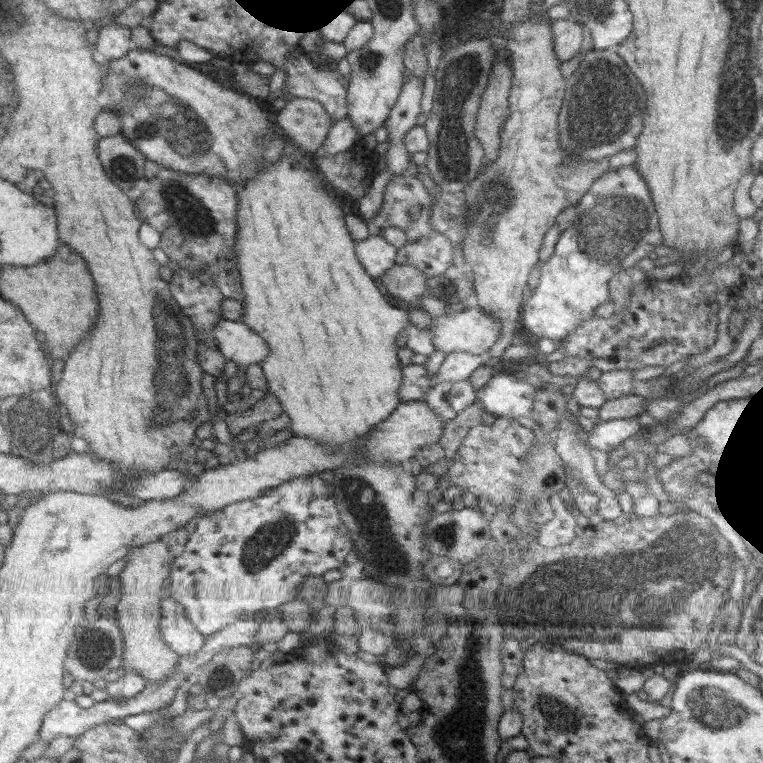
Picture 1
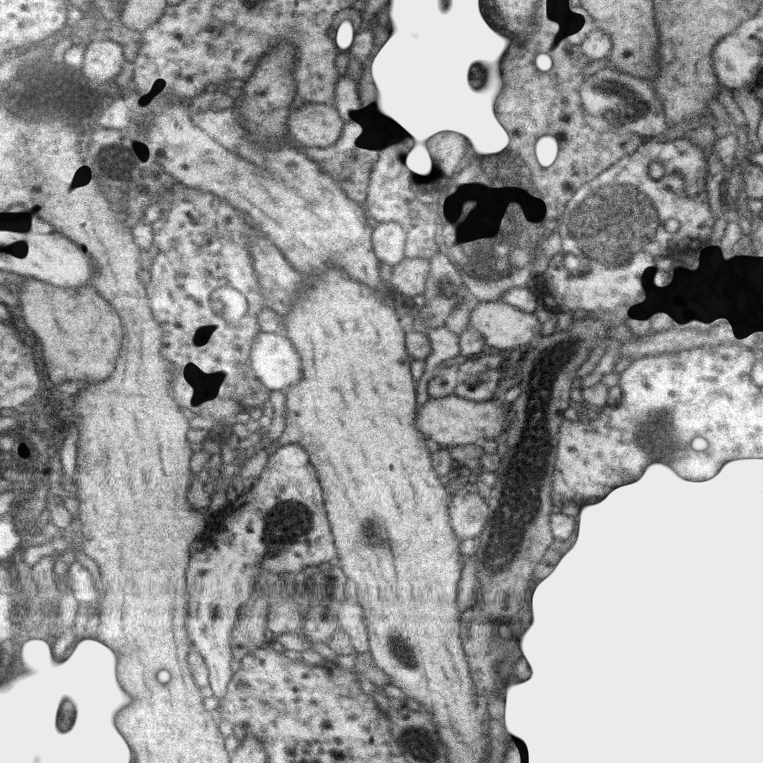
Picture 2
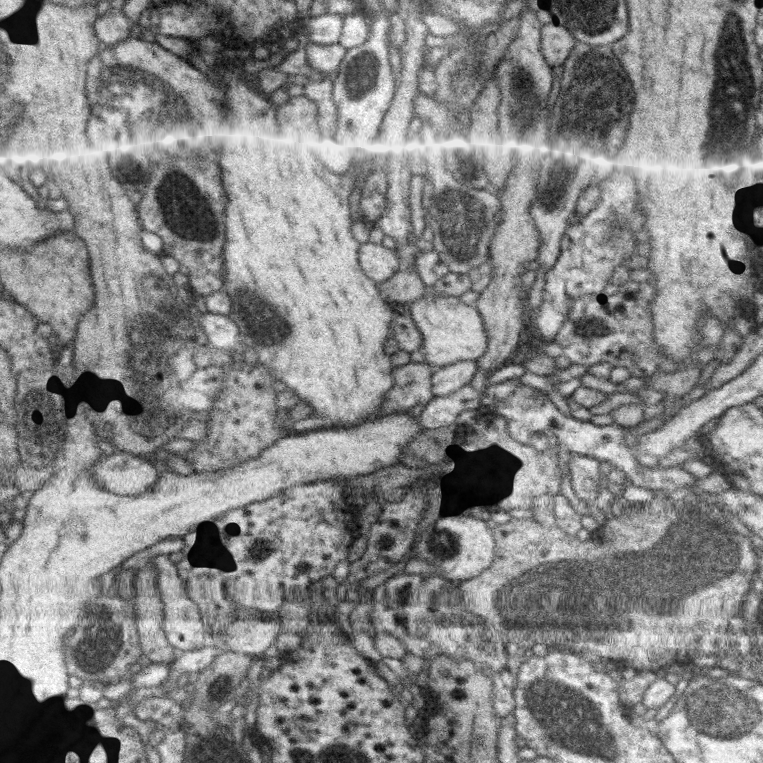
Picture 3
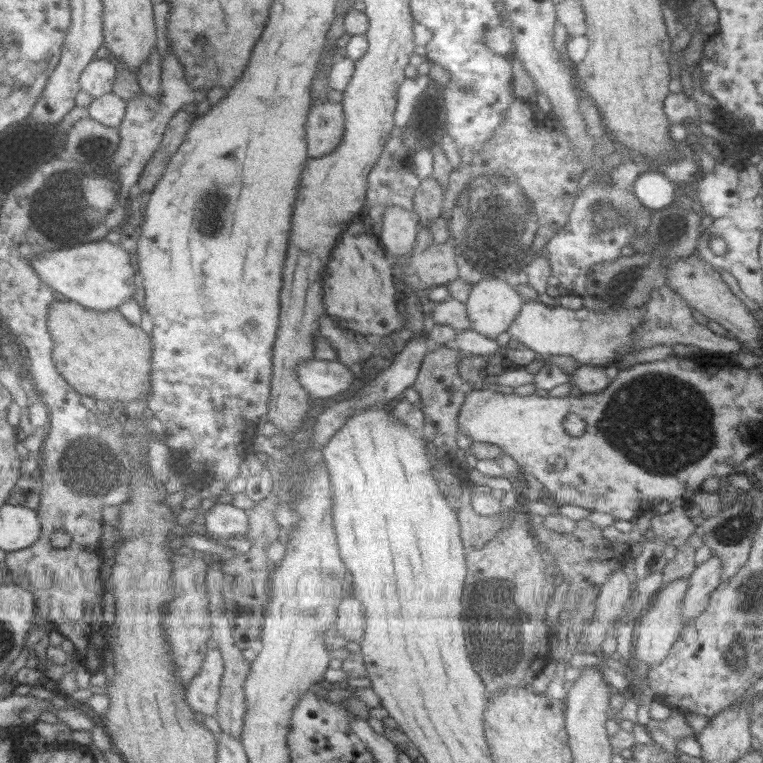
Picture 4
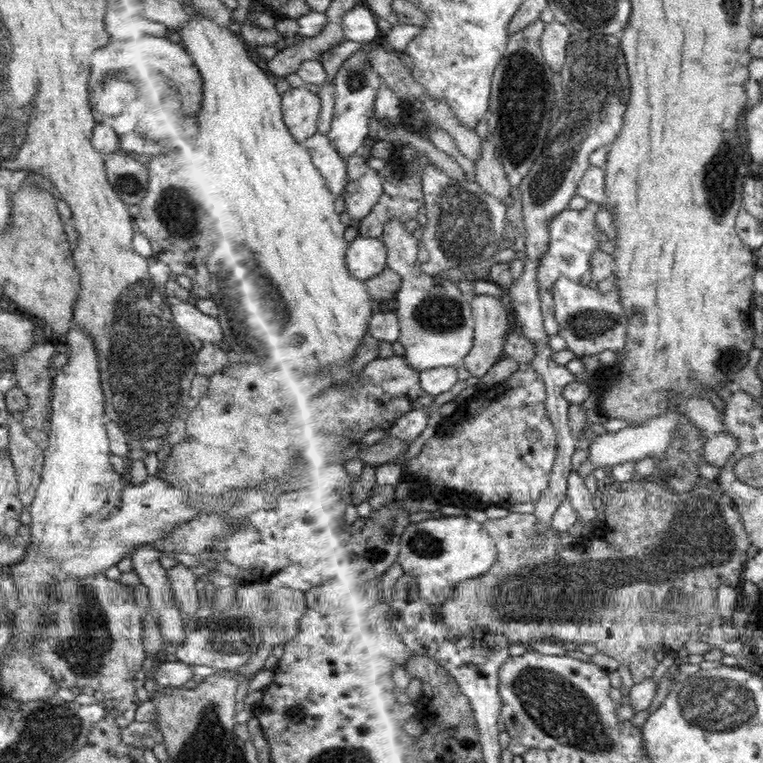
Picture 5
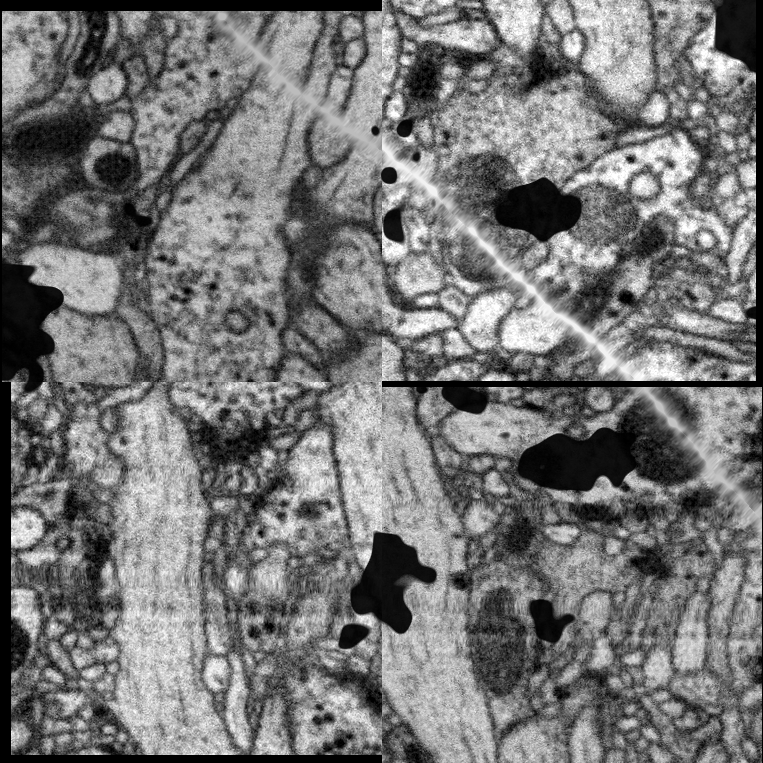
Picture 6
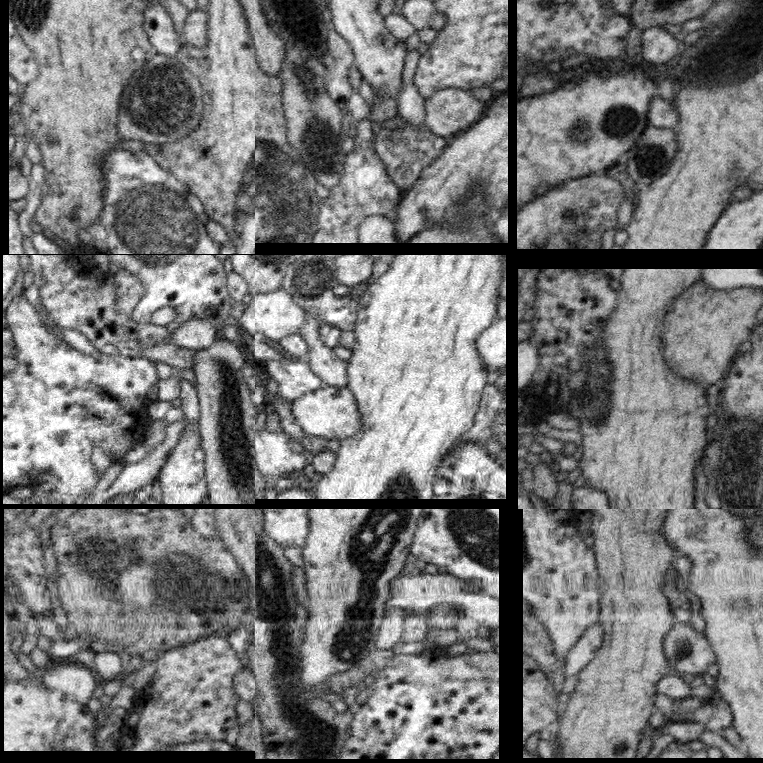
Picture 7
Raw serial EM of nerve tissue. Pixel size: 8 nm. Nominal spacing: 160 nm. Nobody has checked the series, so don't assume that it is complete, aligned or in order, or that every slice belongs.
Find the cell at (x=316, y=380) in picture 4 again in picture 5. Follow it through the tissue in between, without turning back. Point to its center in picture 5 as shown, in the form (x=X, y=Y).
(x=196, y=325)

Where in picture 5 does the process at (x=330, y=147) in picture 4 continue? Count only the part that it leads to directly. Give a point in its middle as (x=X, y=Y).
(x=300, y=108)

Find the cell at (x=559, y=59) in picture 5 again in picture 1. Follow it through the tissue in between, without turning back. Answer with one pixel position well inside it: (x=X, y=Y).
(x=567, y=33)

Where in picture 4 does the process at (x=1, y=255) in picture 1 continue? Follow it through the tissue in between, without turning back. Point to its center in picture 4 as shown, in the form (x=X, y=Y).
(x=97, y=275)

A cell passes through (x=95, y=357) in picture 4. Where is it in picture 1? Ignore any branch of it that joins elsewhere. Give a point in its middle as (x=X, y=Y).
(x=60, y=299)

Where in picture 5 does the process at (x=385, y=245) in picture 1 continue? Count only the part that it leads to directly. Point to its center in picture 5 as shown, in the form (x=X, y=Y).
(x=365, y=258)

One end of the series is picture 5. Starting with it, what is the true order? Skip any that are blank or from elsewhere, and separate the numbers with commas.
5, 3, 1, 7, 2, 6, 4

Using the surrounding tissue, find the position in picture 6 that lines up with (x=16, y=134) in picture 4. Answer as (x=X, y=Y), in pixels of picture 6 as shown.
(x=23, y=149)

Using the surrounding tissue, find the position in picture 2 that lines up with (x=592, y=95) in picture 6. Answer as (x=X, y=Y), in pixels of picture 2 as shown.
(x=604, y=100)

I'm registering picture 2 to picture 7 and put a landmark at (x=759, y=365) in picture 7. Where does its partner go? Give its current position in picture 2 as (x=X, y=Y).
(x=12, y=351)

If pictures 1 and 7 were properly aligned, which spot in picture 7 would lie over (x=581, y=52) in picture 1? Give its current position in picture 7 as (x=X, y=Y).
(x=190, y=51)

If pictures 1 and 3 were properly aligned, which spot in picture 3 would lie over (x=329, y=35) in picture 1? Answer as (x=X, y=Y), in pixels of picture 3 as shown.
(x=324, y=35)

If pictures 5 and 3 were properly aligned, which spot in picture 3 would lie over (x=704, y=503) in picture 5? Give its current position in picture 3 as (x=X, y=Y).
(x=712, y=510)

